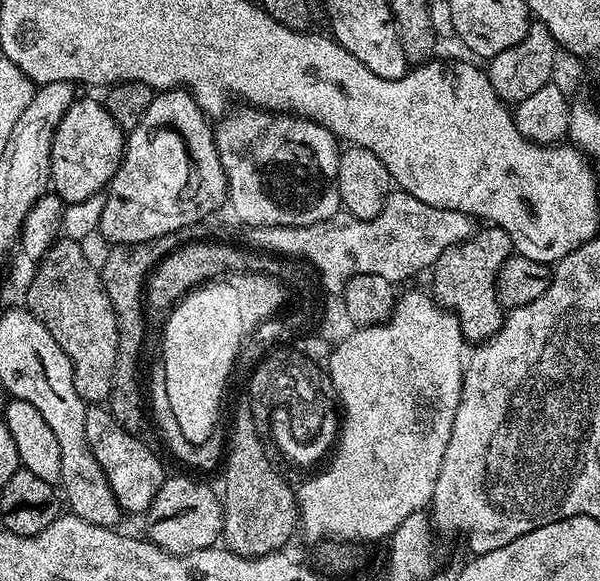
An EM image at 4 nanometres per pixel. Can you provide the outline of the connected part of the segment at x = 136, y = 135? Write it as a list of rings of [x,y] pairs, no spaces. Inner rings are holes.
[[[179,88],[155,93],[138,126],[129,131],[122,164],[104,194],[106,204],[98,230],[107,238],[107,243],[143,242],[159,238],[194,222],[209,219],[209,214],[221,202],[223,205],[227,201],[226,170],[222,166],[222,157],[218,155],[215,131],[212,126],[210,130],[209,124],[207,115],[202,113],[198,101],[189,90]],[[182,170],[191,170],[194,178],[182,178]]]

